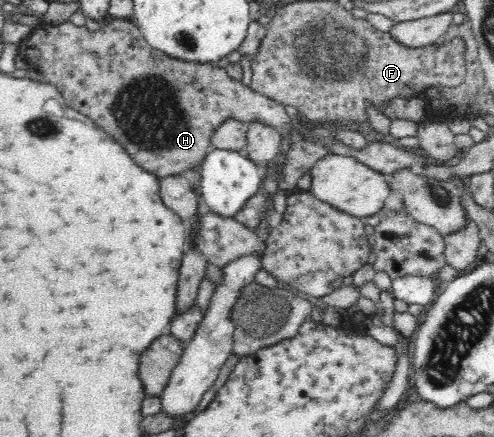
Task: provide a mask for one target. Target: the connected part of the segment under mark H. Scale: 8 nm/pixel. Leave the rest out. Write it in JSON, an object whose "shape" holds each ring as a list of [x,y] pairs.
{"shape":[[[115,17],[113,21],[100,24],[100,29],[92,31],[84,25],[74,25],[70,20],[60,25],[43,22],[20,44],[20,55],[30,67],[40,69],[44,77],[50,79],[50,84],[58,89],[65,105],[87,115],[106,133],[110,133],[110,137],[124,145],[126,153],[138,165],[144,165],[144,171],[166,178],[199,168],[206,149],[210,147],[214,130],[230,118],[246,123],[260,120],[274,126],[284,137],[285,132],[290,131],[292,118],[284,105],[257,93],[244,85],[242,80],[232,79],[222,67],[214,67],[213,63],[174,59],[153,48],[143,39],[139,28],[132,25],[132,19]]]}

